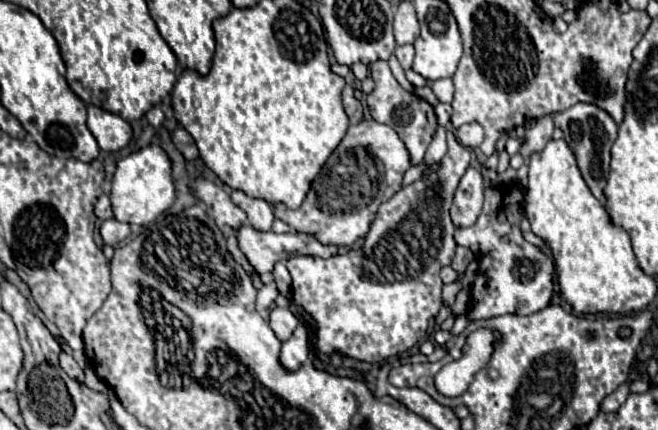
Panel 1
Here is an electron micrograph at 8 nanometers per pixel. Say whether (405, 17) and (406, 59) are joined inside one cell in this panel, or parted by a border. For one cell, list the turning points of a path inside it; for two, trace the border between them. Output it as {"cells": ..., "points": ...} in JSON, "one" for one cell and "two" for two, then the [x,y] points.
{"cells":"two","points":[[396,46],[414,44]]}

